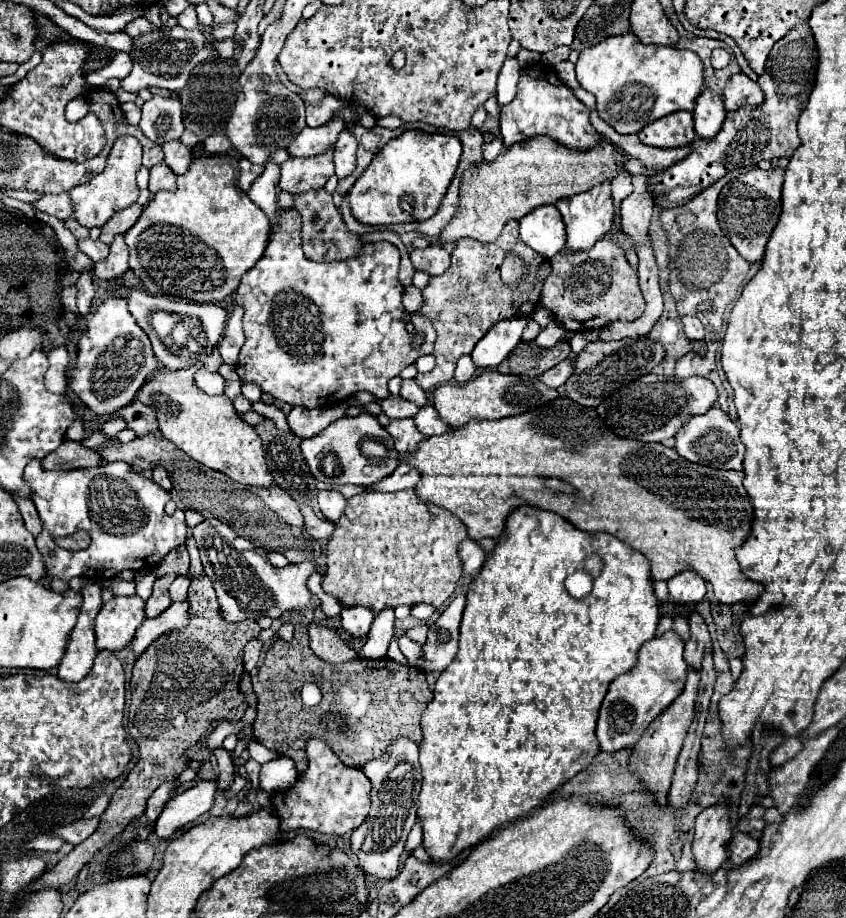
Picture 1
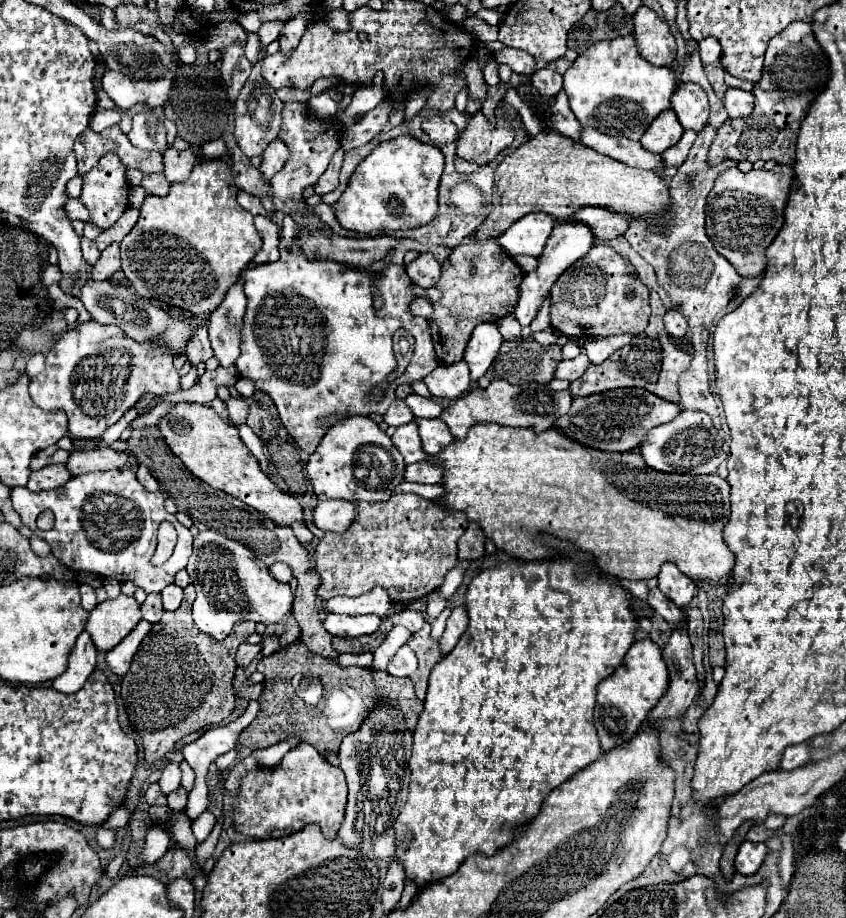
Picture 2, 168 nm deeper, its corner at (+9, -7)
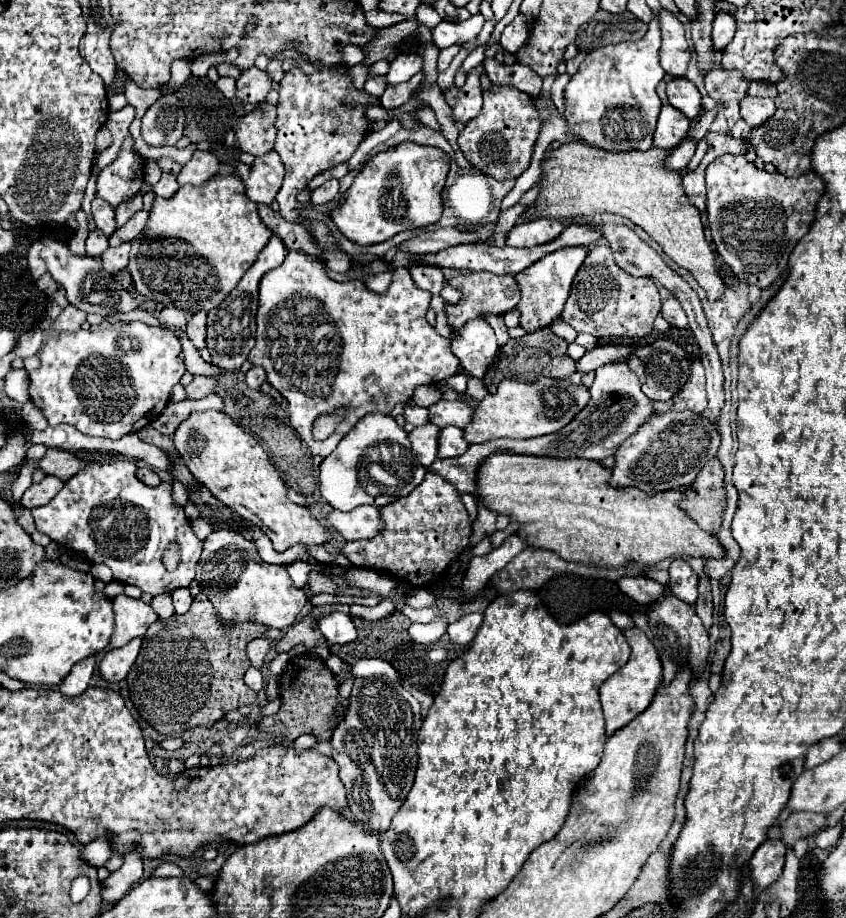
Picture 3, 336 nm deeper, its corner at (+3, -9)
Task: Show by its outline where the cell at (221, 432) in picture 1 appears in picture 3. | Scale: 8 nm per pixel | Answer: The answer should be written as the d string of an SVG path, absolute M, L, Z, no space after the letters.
M221 411L191 413L173 433L175 449L181 453L189 471L221 503L231 507L243 519L255 523L273 541L275 551L285 551L295 543L323 545L331 535L307 507L287 499L287 485L271 465L269 455L259 441L245 433L233 419Z

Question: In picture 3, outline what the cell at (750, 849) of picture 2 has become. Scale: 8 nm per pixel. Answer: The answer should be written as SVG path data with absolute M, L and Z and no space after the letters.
M767 839L749 859L749 869L755 885L769 887L773 881L779 879L785 861L785 845L781 841Z

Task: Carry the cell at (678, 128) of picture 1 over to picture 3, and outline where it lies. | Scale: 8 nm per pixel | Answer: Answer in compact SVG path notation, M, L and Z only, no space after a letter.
M663 105L661 109L661 115L659 115L659 123L657 123L657 129L655 129L655 135L653 135L653 145L655 147L661 147L661 149L673 149L677 147L687 131L689 131L689 119L677 111L673 105Z

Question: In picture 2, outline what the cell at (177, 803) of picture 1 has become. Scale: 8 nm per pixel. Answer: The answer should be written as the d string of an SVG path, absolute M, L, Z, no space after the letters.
M153 825L147 831L147 841L145 841L143 853L139 857L139 865L145 867L145 865L151 865L151 863L159 861L167 853L167 847L169 847L169 831Z

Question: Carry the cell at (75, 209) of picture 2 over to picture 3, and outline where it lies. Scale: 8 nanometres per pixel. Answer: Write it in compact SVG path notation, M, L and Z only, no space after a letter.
M95 197L91 203L91 213L97 229L101 229L109 237L115 231L115 209L109 207L109 203L105 203L103 199Z

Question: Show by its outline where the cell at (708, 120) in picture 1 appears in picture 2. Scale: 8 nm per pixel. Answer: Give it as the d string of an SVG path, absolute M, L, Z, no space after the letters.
M681 83L671 97L671 107L685 129L701 131L707 125L709 101L705 91L699 85Z

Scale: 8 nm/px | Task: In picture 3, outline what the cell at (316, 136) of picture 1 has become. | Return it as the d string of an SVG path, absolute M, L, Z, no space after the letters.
M269 151L261 157L255 157L251 165L237 165L237 175L245 185L245 195L255 203L265 205L269 205L275 199L283 181L283 171L285 167L277 151Z

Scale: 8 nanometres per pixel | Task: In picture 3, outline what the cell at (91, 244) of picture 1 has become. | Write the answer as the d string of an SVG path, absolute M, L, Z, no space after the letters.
M95 229L93 233L89 233L89 237L87 237L87 255L89 257L99 257L107 247L109 247L107 235L103 231Z

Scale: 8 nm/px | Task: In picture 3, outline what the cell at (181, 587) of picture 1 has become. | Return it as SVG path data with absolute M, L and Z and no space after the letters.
M181 587L181 589L173 591L171 597L173 597L173 605L175 605L175 613L177 613L177 615L183 615L183 613L189 611L189 605L191 605L193 599L191 599L187 587Z

